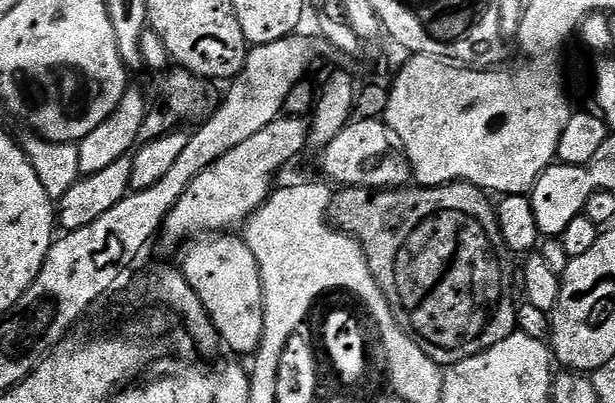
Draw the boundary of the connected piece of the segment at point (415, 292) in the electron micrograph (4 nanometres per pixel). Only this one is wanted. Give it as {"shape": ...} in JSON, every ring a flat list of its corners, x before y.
{"shape":[[448,182,445,186,426,186,423,188,397,188,394,190,366,190,362,186,340,188,333,193,332,203,328,206,328,220,342,234,348,234,364,250,370,272,380,291,386,296,394,312,394,320,407,334,412,335,414,344,438,363,461,362,502,340,517,333,516,302,512,299,512,266,508,263,510,251,504,245,502,232,498,228,496,206,493,199,483,190,471,186,469,182]]}

